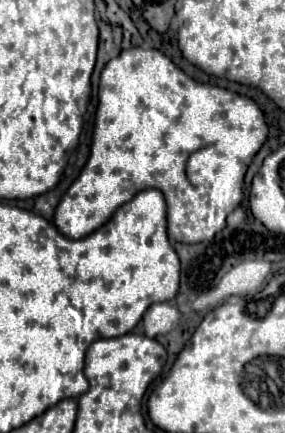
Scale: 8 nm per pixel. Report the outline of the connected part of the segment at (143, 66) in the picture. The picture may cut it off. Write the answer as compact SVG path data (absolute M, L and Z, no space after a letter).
M128 48L112 58L100 74L98 112L90 158L54 212L54 226L66 238L84 238L100 228L136 190L156 188L168 204L168 238L196 244L212 240L226 226L226 216L242 202L242 178L268 136L262 110L254 100L236 92L192 80L158 50Z

